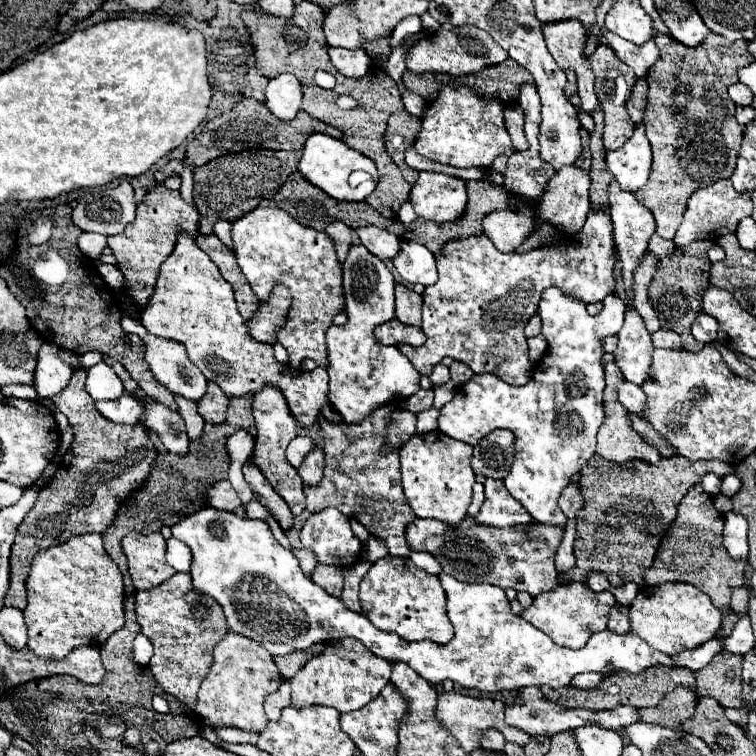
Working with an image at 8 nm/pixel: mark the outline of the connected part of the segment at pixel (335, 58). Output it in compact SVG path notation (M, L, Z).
M328 47L328 55L334 67L352 79L360 79L372 67L372 57L364 49L342 49L342 47Z

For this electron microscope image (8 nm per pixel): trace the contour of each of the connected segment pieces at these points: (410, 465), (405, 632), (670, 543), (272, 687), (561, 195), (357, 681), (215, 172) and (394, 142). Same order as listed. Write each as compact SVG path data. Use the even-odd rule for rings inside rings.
M440 431L426 435L414 435L400 449L400 473L402 489L410 509L418 518L440 519L448 525L458 525L466 517L468 505L472 503L474 471L470 467L472 447L446 437Z
M386 555L378 559L360 581L362 613L378 625L378 629L394 631L406 641L434 641L446 645L454 631L446 615L446 593L436 575L418 569L408 557Z
M698 483L690 487L678 505L676 519L658 547L654 565L646 571L646 585L662 585L668 581L694 583L718 609L728 607L732 589L746 583L746 563L734 561L726 553L726 547L722 545L722 525L724 515L714 509L712 499L708 503L708 495L704 493L702 485Z
M228 631L228 635L214 647L214 665L200 685L198 705L194 711L204 725L236 727L242 731L262 733L262 729L268 725L268 717L262 707L264 697L274 693L280 685L282 677L272 655L256 641Z
M570 165L554 173L554 177L548 181L546 193L538 201L530 201L520 197L520 202L511 200L510 210L494 211L486 216L482 221L483 232L490 237L490 241L496 245L500 251L514 251L524 243L524 239L534 233L534 229L540 223L550 223L552 227L560 229L566 235L576 235L590 211L590 201L588 201L588 187L590 185L578 185L578 167Z
M334 639L326 645L326 651L312 657L306 665L290 679L291 703L297 709L306 705L326 705L340 713L362 709L370 703L390 681L392 663L370 653L358 639Z
M242 151L218 157L202 167L194 167L194 199L200 211L200 233L210 235L218 219L236 221L254 207L260 199L270 199L284 181L296 171L302 151Z
M398 111L388 119L386 129L386 151L394 159L394 163L404 173L404 179L414 185L418 179L418 171L410 169L404 161L404 151L414 143L416 135L420 133L420 119L410 115L408 111Z

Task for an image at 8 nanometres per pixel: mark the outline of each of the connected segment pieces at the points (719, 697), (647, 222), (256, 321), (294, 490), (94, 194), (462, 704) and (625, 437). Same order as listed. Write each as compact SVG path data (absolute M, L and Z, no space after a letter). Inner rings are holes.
M722 651L704 669L696 671L696 693L712 697L724 707L742 707L742 655ZM734 671L734 681L726 681L726 673Z
M616 181L610 183L608 187L608 197L610 197L610 205L608 205L608 211L610 211L610 219L612 219L612 225L614 225L614 243L616 243L616 249L618 249L618 255L620 255L620 261L622 261L622 277L624 277L624 285L626 285L626 293L628 293L628 299L632 301L632 273L638 265L638 259L642 253L646 253L648 249L648 241L650 237L654 235L656 231L656 225L654 225L654 217L650 213L650 209L646 205L642 205L632 193L624 193Z
M274 285L266 301L258 301L258 309L252 319L246 321L248 333L254 341L274 345L276 331L286 323L286 313L290 309L290 291L284 285Z
M266 385L266 389L258 391L252 401L252 411L256 419L256 447L252 453L252 463L264 473L268 483L274 487L274 491L288 503L290 511L294 515L300 515L304 511L304 491L302 491L302 479L298 477L296 469L286 461L286 447L296 437L296 421L286 405L286 397L282 397L282 391L278 387Z
M122 181L114 187L96 187L94 191L86 191L72 211L72 221L82 231L116 235L134 221L134 215L134 189L128 181Z
M444 691L444 693L440 693L440 699L438 699L436 717L438 717L438 721L440 721L442 725L446 725L446 727L450 729L450 733L460 741L460 745L462 745L462 749L464 749L466 753L470 753L470 751L474 751L474 749L480 747L482 731L486 731L486 729L490 729L490 727L502 731L508 741L514 741L514 743L518 743L518 745L526 745L526 743L532 739L532 737L526 735L524 731L518 731L518 729L508 727L508 725L504 723L504 703L502 703L500 699L488 699L488 697L478 699L478 697L462 695L462 693L458 693L458 691L448 691L448 693Z
M610 361L610 363L604 365L604 373L606 373L606 389L604 389L604 413L606 413L606 417L604 417L604 423L600 425L600 431L598 431L596 453L606 461L616 461L616 463L624 463L624 461L630 461L630 459L642 459L642 461L648 461L648 463L658 463L660 453L638 437L638 433L630 427L628 411L622 405L618 405L618 401L616 401L616 387L624 379L620 369Z

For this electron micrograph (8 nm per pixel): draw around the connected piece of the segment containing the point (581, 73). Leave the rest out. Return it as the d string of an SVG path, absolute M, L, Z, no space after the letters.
M560 21L554 25L544 25L544 39L554 57L554 61L562 69L574 69L578 75L578 97L580 109L584 113L592 113L598 109L598 99L594 93L594 73L590 69L588 59L582 55L586 47L586 29L580 21Z

